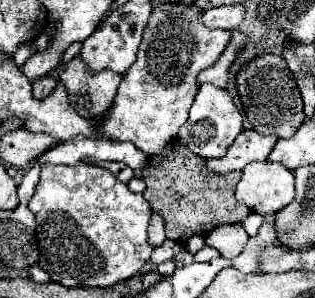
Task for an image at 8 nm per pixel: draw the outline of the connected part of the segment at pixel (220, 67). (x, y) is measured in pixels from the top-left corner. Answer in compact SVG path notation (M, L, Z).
M237 33L233 35L233 39L229 41L229 45L225 47L225 51L221 53L221 57L217 59L217 63L213 67L207 67L203 73L199 73L199 81L197 85L203 85L203 83L211 83L215 87L225 87L227 85L227 71L229 71L229 65L235 61L239 49L243 47L245 43L245 35Z

